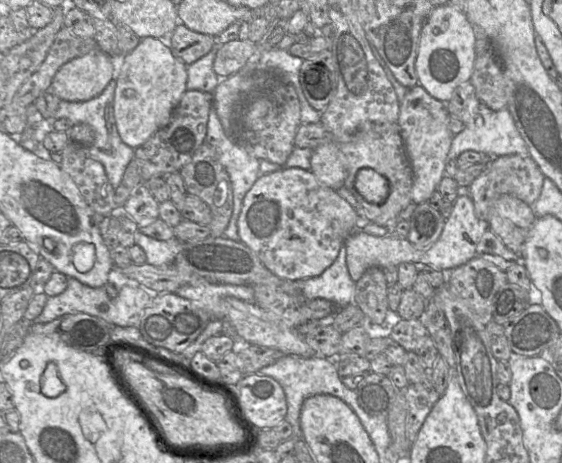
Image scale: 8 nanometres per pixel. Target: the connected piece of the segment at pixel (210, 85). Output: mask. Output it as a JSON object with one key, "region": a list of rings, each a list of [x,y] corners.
{"region":[[[216,43],[212,50],[194,63],[187,65],[187,89],[213,94],[221,80],[213,69],[216,54],[222,44]]]}

